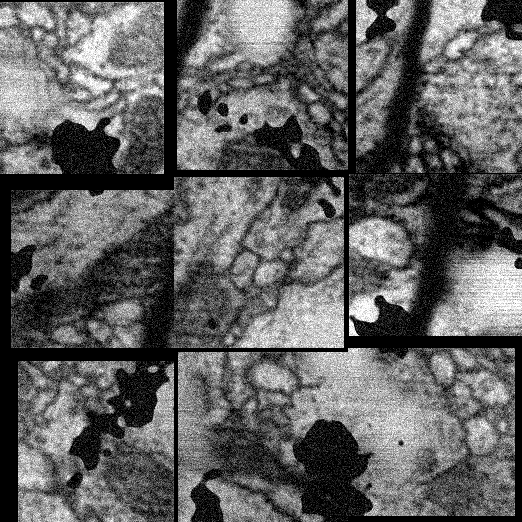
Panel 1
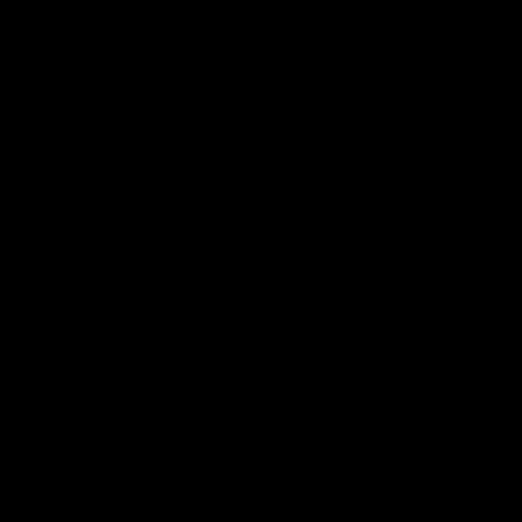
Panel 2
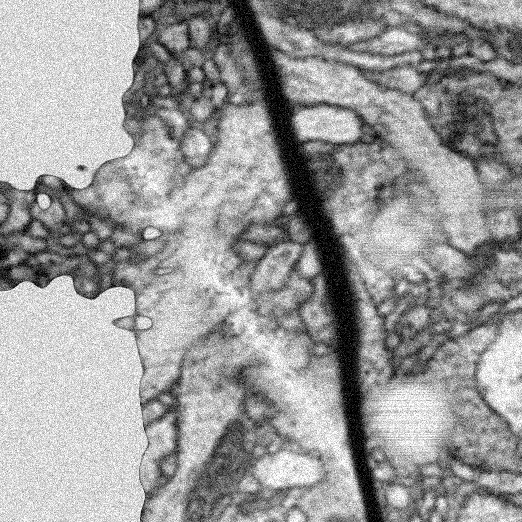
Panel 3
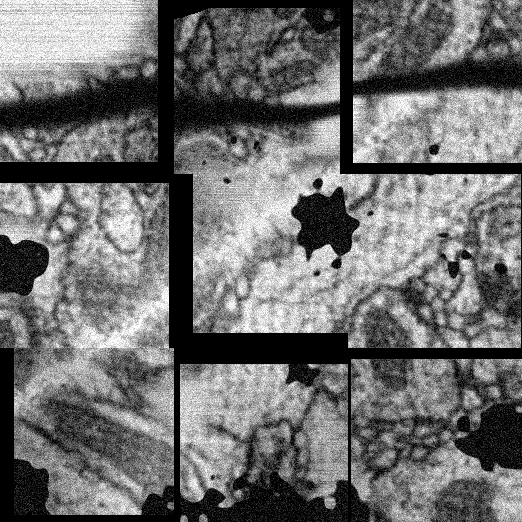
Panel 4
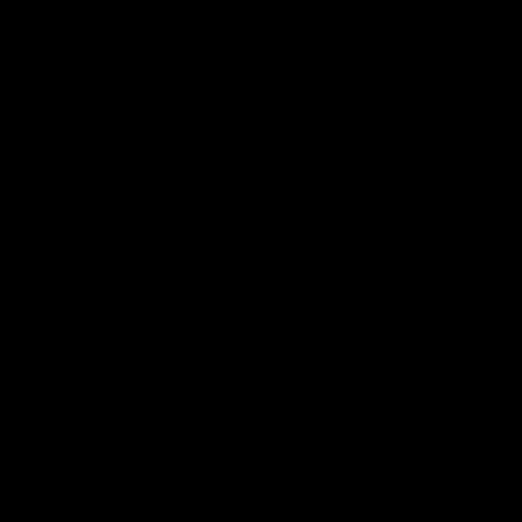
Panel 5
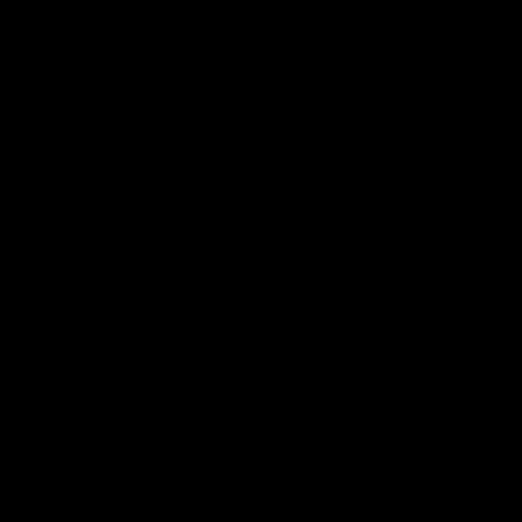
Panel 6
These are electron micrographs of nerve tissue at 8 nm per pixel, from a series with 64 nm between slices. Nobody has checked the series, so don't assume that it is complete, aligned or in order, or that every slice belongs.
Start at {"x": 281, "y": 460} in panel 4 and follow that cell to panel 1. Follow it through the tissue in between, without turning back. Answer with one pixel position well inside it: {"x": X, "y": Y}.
{"x": 128, "y": 342}

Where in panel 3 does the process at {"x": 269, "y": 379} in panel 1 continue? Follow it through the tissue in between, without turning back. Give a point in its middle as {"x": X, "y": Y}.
{"x": 317, "y": 121}

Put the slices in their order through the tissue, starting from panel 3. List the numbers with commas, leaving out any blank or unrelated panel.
3, 4, 1

